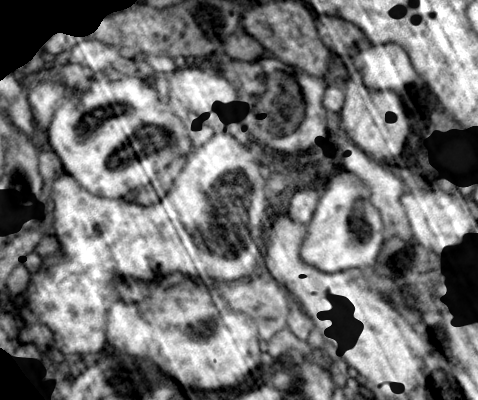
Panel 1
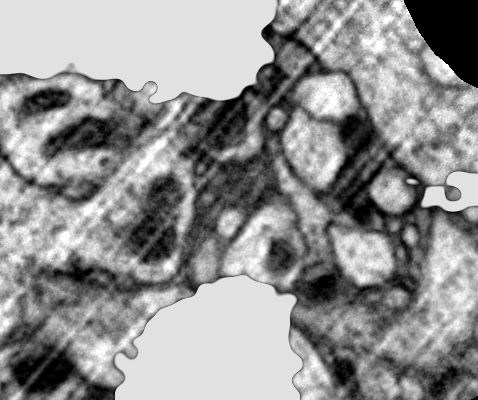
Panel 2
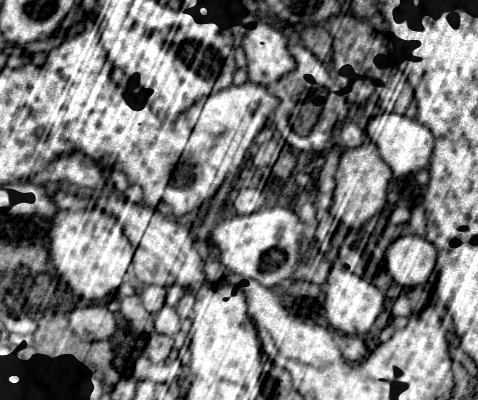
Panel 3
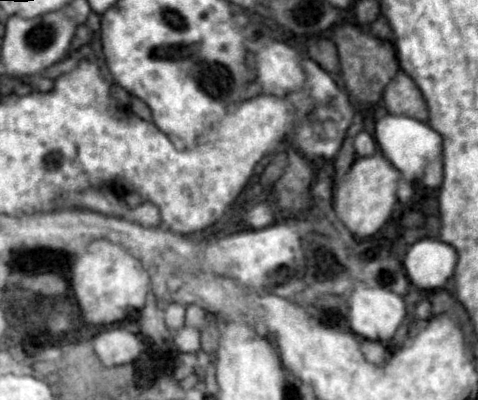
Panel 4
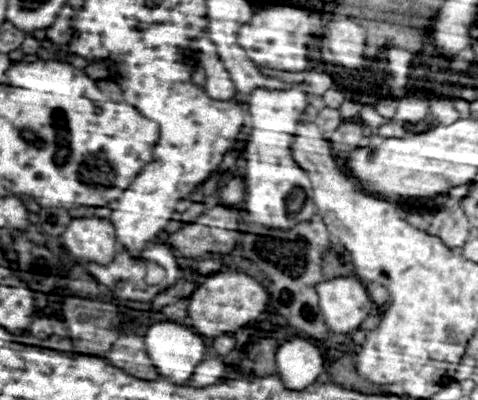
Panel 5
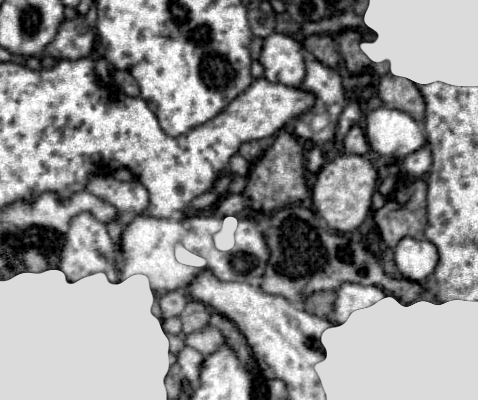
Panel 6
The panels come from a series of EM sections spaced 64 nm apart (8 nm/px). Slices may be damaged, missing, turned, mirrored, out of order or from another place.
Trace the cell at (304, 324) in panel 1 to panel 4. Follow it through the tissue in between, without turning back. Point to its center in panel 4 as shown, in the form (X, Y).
(195, 316)

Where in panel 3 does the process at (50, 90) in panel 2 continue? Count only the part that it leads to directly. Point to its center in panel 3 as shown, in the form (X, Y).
(178, 57)

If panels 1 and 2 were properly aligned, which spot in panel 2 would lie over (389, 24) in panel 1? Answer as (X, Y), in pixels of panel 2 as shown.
(342, 54)

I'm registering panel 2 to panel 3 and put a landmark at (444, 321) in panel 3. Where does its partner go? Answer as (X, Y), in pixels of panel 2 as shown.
(454, 224)

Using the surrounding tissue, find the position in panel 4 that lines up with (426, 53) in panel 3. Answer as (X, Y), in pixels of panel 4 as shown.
(431, 56)

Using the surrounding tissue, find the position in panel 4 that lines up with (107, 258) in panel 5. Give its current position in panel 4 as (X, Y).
(305, 84)

